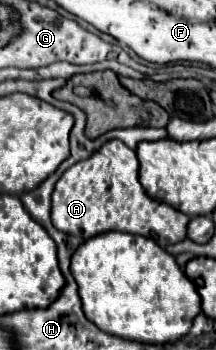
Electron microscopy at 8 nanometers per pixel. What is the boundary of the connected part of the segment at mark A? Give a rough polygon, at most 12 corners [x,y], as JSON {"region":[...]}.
{"region":[[120,140],[74,164],[52,224],[84,240],[118,230],[168,248],[188,216],[152,200]]}

